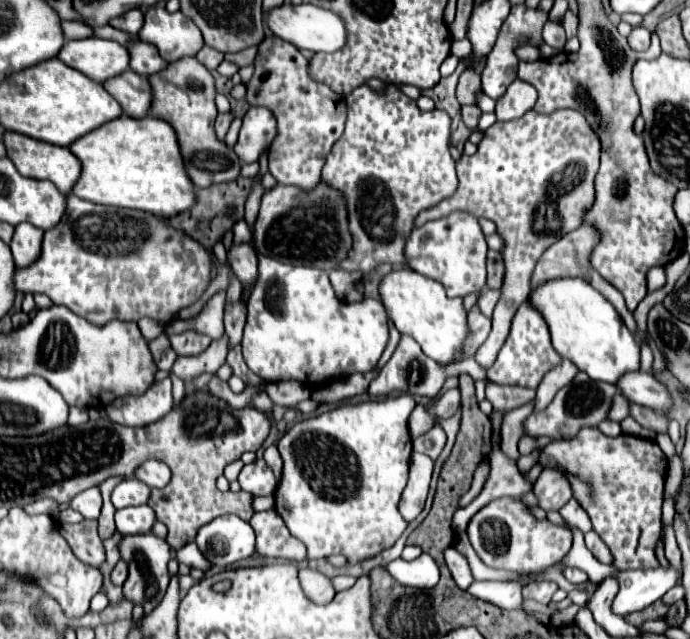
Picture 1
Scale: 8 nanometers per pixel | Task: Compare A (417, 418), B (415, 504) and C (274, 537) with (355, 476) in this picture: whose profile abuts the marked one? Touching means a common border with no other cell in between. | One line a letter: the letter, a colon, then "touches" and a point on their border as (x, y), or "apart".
A: touches (407, 422)
B: touches (404, 489)
C: touches (292, 534)

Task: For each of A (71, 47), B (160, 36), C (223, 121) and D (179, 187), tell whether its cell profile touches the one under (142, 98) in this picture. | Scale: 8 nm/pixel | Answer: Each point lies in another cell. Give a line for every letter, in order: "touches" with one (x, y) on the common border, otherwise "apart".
A: touches (116, 75)
B: apart
C: apart
D: touches (133, 116)

